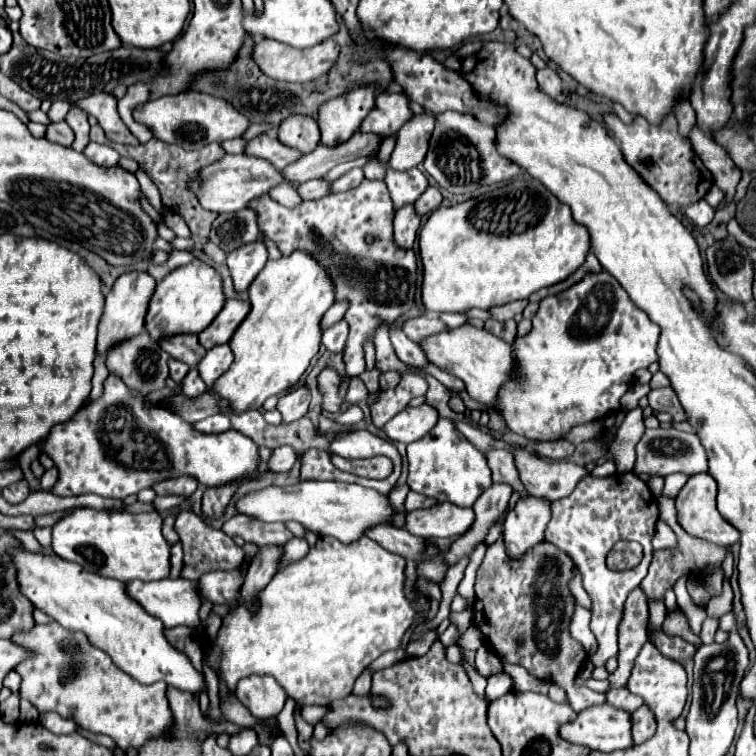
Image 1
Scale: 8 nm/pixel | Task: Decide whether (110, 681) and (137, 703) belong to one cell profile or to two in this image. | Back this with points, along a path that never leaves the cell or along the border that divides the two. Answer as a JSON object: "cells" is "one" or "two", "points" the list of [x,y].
{"cells":"one","points":[[121,698]]}

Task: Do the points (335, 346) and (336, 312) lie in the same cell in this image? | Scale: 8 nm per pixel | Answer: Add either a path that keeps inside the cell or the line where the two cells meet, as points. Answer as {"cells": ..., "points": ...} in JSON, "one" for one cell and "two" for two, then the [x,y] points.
{"cells":"two","points":[[322,332],[326,331],[328,328],[331,328],[334,324],[337,324],[340,320],[343,319]]}

